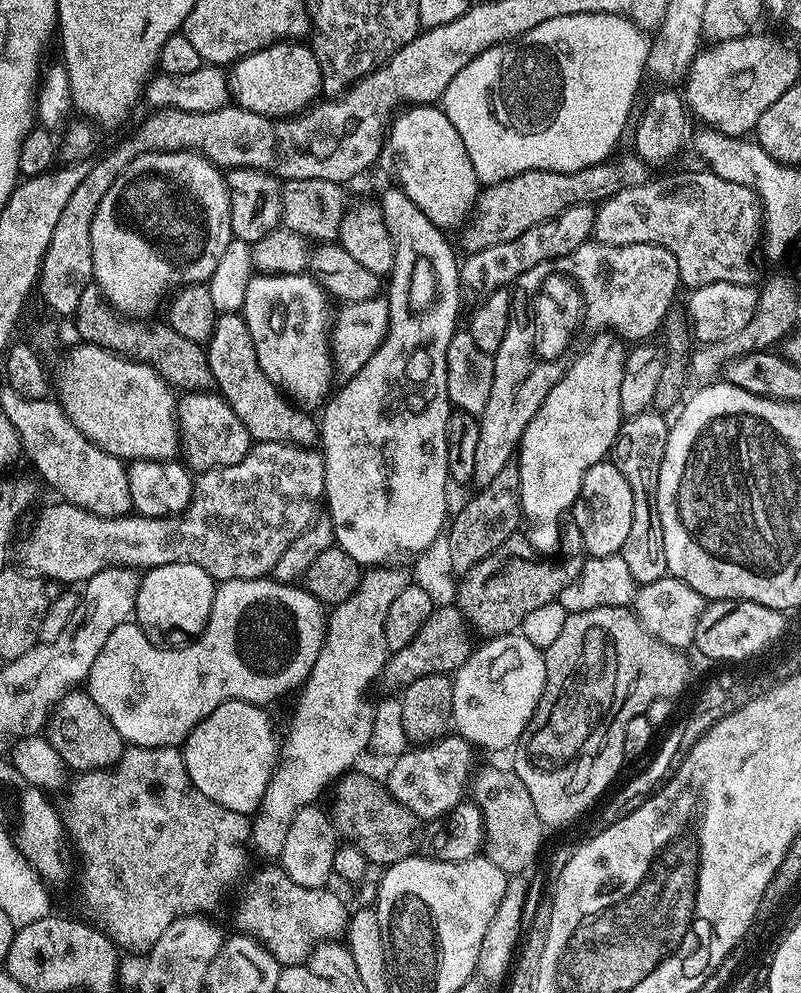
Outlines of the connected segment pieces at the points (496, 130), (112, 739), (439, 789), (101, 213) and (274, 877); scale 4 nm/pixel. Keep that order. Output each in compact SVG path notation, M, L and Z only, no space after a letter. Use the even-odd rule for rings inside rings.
M570 14L550 18L516 40L495 44L462 66L446 86L442 107L470 154L476 179L487 186L526 170L573 172L605 163L628 124L640 79L645 79L649 43L649 33L626 16Z
M69 690L54 704L46 725L48 741L58 750L65 765L69 769L76 768L77 773L91 772L95 768L104 768L116 763L116 759L124 752L126 742L114 730L110 718L88 696L84 690Z
M448 734L433 743L405 750L392 760L386 787L389 792L399 794L406 807L421 821L438 820L461 803L460 794L466 790L472 753L473 746L457 734Z
M147 152L134 158L124 167L122 174L118 174L118 178L114 178L110 190L106 190L102 202L98 202L98 210L94 214L94 222L90 226L94 283L100 287L100 293L117 312L129 318L148 318L151 317L148 315L160 303L162 303L161 305L165 303L166 297L177 286L208 282L214 274L215 267L218 266L219 259L222 258L222 254L225 253L233 239L230 226L230 198L228 197L228 187L224 181L224 172L212 161L201 156L199 152Z
M280 866L275 868L260 868L252 876L252 881L244 888L240 901L236 904L237 933L252 936L280 965L303 964L307 961L312 947L321 944L324 940L340 940L345 935L350 919L349 909L344 909L344 904L332 892L327 892L327 887L307 888L292 881Z

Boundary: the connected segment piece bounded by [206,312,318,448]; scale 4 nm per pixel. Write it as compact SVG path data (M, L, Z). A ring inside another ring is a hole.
M226 312L216 317L214 334L206 345L210 370L214 374L214 385L219 395L242 418L242 426L256 442L278 442L296 444L300 448L311 448L318 440L318 424L311 420L305 409L295 405L275 384L262 374L258 366L258 354L254 354L254 342L243 315Z

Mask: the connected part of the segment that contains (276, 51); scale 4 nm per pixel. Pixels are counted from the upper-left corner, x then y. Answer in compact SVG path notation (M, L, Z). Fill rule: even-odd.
M281 42L237 60L230 72L230 87L235 103L269 118L291 118L307 109L321 95L318 58L304 42Z

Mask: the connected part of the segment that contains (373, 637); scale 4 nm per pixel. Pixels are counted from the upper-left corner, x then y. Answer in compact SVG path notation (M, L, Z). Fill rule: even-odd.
M372 566L361 575L356 588L341 604L331 609L326 620L324 645L310 670L307 680L299 689L300 697L296 700L296 709L292 712L289 732L282 736L278 748L278 763L272 774L272 780L266 786L266 794L260 807L254 813L250 824L251 839L260 840L263 836L276 836L277 841L284 841L290 831L291 820L296 812L308 805L315 805L326 789L353 767L352 764L364 752L364 747L373 739L372 718L373 705L364 701L364 690L368 683L375 681L384 671L390 655L383 636L383 623L387 608L404 587L410 584L410 572L405 568L386 568L388 566Z

